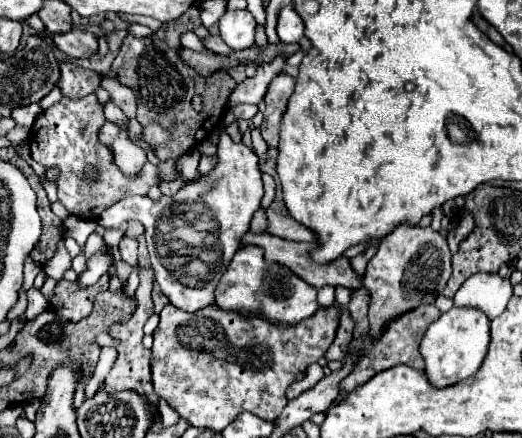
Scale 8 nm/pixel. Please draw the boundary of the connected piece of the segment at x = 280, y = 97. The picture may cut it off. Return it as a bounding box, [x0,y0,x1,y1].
[262,73,294,147]

